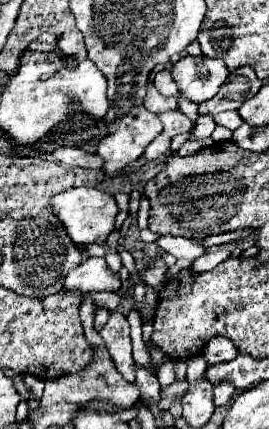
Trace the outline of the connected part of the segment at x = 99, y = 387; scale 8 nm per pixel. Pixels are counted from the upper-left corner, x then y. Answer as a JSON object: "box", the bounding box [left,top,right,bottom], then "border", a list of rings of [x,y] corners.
{"box":[40,301,140,407],"border":[[[86,301],[84,305],[80,305],[80,319],[82,319],[82,325],[84,325],[84,335],[90,341],[90,345],[96,347],[94,357],[92,357],[92,365],[86,365],[80,373],[76,373],[72,377],[60,377],[60,379],[46,381],[40,405],[52,405],[52,403],[60,403],[60,401],[88,403],[88,401],[100,399],[100,401],[110,401],[114,405],[128,407],[128,405],[132,405],[134,401],[140,399],[140,387],[136,383],[126,383],[122,379],[122,375],[116,371],[116,367],[114,367],[112,359],[110,359],[110,353],[108,353],[102,337],[94,329],[94,309],[96,309],[96,305],[92,301]]]}

